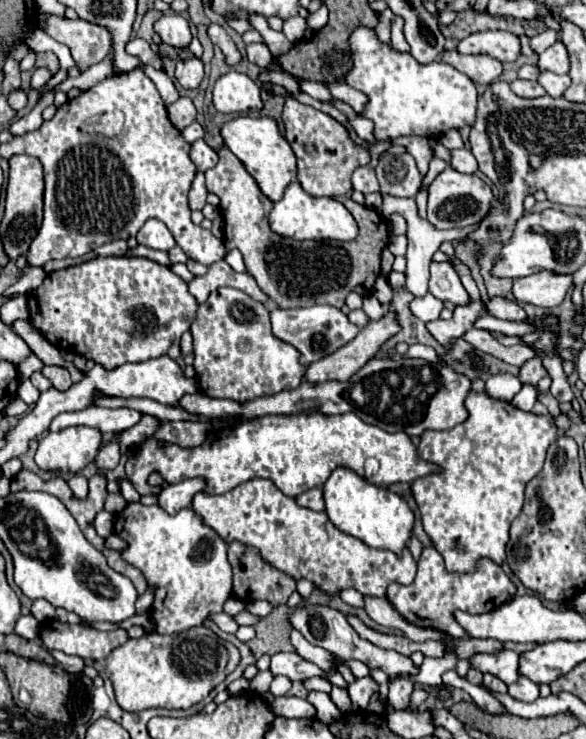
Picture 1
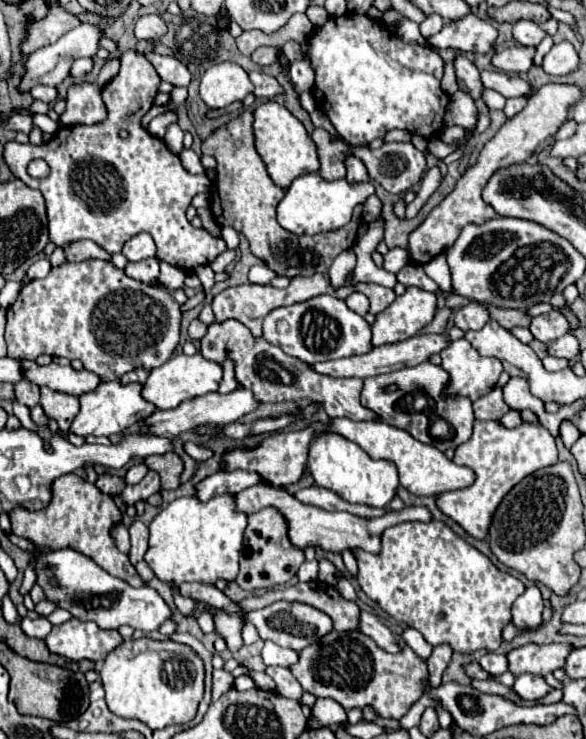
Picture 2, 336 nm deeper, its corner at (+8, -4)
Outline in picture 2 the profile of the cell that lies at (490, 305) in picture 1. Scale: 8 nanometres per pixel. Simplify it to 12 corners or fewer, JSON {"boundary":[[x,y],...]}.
{"boundary":[[560,310],[532,318],[530,332],[554,342],[570,330]]}

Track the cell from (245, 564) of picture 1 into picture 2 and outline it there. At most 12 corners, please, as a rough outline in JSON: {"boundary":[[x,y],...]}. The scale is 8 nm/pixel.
{"boundary":[[276,508],[248,516],[236,584],[286,584],[304,552]]}

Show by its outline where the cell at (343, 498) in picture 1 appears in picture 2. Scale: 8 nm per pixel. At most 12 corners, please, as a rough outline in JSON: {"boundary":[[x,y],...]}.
{"boundary":[[338,434],[312,442],[308,472],[346,502],[386,508],[392,462]]}

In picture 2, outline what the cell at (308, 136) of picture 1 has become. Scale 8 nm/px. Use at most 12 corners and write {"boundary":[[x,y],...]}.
{"boundary":[[322,128],[312,132],[318,174],[328,182],[344,178],[342,160],[350,148]]}

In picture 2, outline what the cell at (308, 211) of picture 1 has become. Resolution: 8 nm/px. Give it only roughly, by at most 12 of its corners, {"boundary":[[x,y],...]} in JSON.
{"boundary":[[316,172],[290,184],[276,208],[292,234],[350,222],[374,194],[370,182],[326,182]]}

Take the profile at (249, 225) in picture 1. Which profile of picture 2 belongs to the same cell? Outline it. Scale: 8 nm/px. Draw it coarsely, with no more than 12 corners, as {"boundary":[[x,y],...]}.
{"boundary":[[244,110],[202,142],[218,162],[216,222],[278,276],[326,274],[356,242],[364,204],[336,232],[276,222],[284,190],[256,154]]}

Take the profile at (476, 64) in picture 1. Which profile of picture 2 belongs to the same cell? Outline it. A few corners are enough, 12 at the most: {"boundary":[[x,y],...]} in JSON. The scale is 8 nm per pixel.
{"boundary":[[512,46],[492,56],[500,72],[526,72],[534,48]]}

